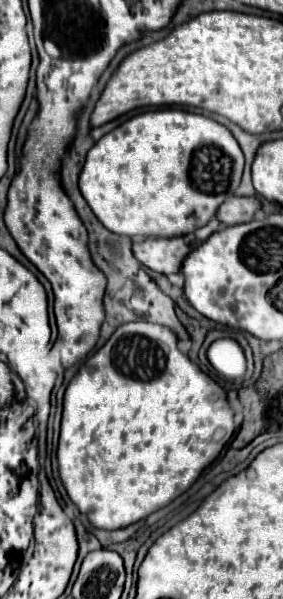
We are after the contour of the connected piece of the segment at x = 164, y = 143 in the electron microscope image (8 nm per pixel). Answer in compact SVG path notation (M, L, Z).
M154 110L126 120L90 148L80 172L80 192L96 218L114 234L174 238L208 224L220 204L236 194L242 172L244 156L240 144L226 126L194 112Z

